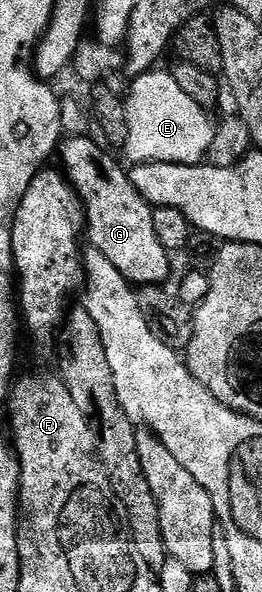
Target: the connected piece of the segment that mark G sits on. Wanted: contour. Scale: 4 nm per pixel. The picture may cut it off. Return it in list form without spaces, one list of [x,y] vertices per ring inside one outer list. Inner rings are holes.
[[[89,135],[72,136],[60,148],[61,167],[74,187],[84,213],[84,236],[90,239],[89,247],[100,250],[100,254],[104,254],[104,258],[108,258],[108,262],[112,262],[130,284],[165,285],[170,276],[172,256],[156,238],[153,226],[155,209],[140,195],[136,186],[132,186],[127,169],[122,169],[109,156],[109,151],[102,152],[103,145],[97,139],[90,139]]]

